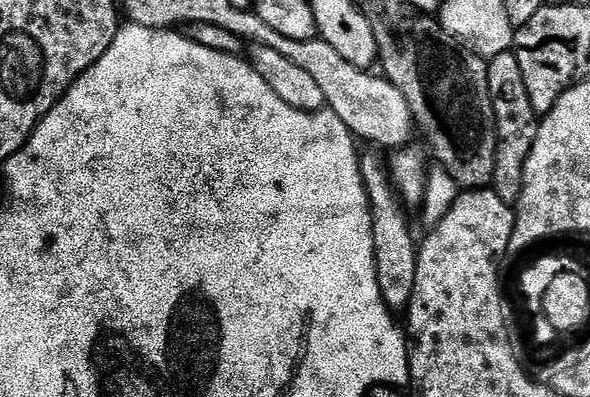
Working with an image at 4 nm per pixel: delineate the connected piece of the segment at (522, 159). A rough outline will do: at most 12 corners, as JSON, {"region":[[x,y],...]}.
{"region":[[514,52],[489,58],[498,119],[494,193],[513,206],[538,138]]}

